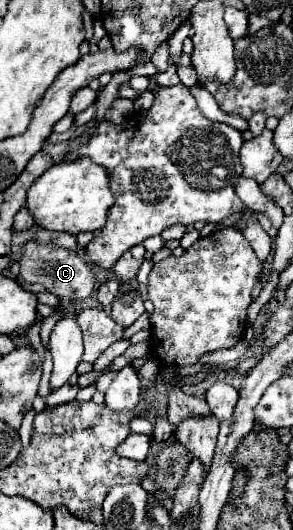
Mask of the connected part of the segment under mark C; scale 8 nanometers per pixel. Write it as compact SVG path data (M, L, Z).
M29 241L25 245L23 257L19 259L21 279L25 283L41 283L47 291L57 295L59 299L85 299L95 289L95 273L93 269L71 249L59 249L53 245L37 245Z

